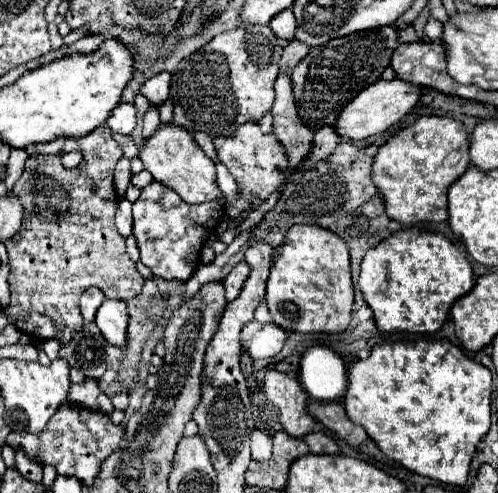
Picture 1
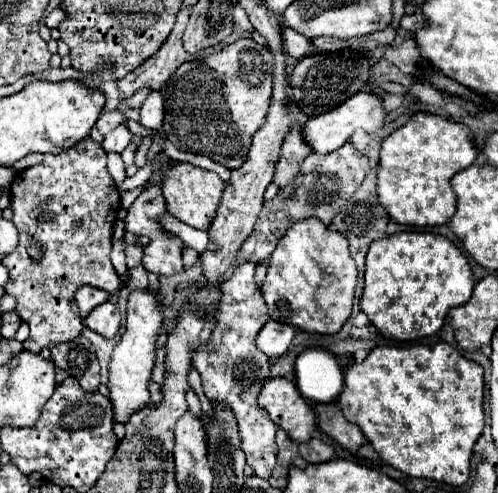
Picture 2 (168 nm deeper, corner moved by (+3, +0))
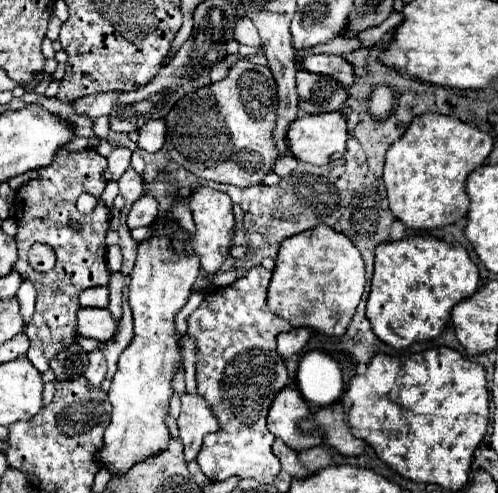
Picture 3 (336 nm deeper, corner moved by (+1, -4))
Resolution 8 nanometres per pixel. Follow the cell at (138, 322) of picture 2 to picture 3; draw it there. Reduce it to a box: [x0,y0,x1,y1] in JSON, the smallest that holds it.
[94,200,200,476]

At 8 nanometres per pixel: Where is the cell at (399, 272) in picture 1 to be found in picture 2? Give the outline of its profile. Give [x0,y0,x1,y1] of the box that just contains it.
[360,232,472,342]

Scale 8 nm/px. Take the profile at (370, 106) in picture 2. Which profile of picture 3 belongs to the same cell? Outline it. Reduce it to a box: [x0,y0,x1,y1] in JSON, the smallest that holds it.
[288,112,346,166]

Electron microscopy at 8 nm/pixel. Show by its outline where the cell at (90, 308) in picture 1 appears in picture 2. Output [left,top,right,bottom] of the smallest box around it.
[76,286,110,318]

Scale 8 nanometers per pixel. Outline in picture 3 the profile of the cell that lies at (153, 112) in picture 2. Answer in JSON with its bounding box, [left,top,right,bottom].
[138,120,166,152]

